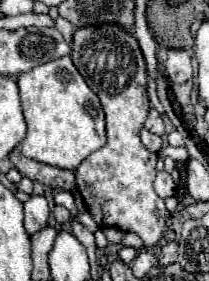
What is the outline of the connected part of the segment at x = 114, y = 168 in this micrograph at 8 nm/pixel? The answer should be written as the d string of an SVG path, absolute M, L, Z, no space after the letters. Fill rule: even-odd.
M114 24L78 28L72 42L72 60L102 102L108 136L108 142L76 168L80 196L100 228L112 226L124 232L134 232L144 242L144 248L150 248L162 238L168 210L164 200L156 196L152 188L158 156L148 152L140 142L140 130L144 128L150 110L146 92L148 74L140 46L132 34Z

